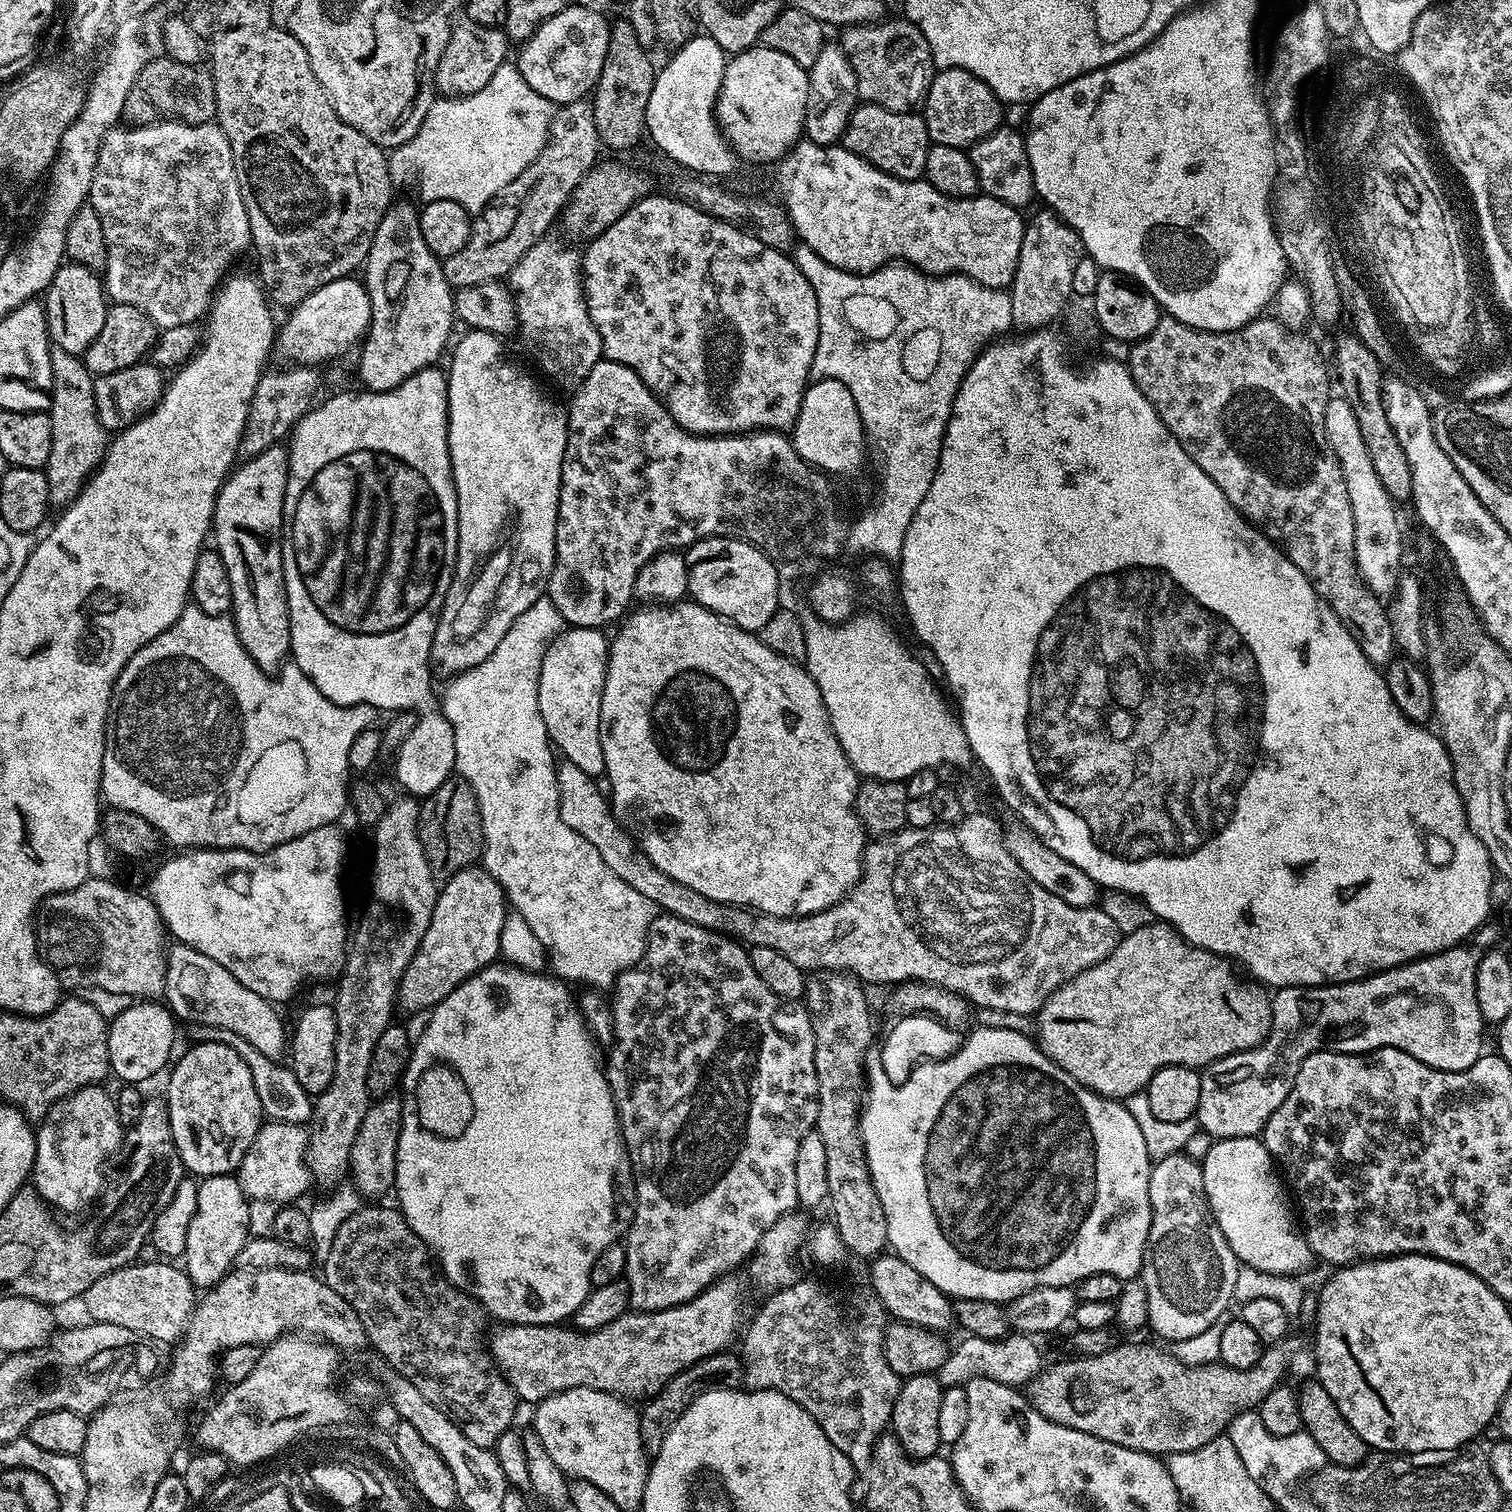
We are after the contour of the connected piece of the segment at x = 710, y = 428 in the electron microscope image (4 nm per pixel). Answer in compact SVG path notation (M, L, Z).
M648 194L637 200L635 206L626 210L626 214L622 214L620 224L622 229L624 228L624 256L615 256L610 245L600 244L586 252L582 260L584 293L588 297L590 318L602 338L604 356L635 370L647 388L672 388L668 392L666 407L669 414L688 432L715 436L753 430L791 429L800 413L804 389L810 383L814 350L821 336L818 326L818 298L814 294L814 286L810 286L806 274L802 274L791 255L758 242L758 238L746 234L740 228L730 226L730 222L722 222L690 206L685 200L676 199L675 195L652 195Z

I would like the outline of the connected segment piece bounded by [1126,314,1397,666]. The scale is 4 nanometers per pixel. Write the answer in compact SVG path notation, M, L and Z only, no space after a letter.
M1167 314L1161 315L1158 326L1154 326L1152 333L1146 338L1136 341L1127 349L1128 372L1134 378L1138 390L1142 390L1144 397L1154 406L1158 418L1162 418L1162 422L1178 438L1182 450L1186 450L1186 454L1190 454L1190 458L1194 458L1194 462L1198 462L1202 471L1215 482L1218 490L1222 490L1222 494L1226 494L1228 501L1238 509L1249 524L1256 525L1269 540L1277 545L1288 544L1286 554L1290 558L1290 562L1294 562L1294 566L1298 566L1298 570L1302 570L1302 574L1306 574L1308 581L1316 587L1316 594L1321 601L1340 619L1345 630L1355 640L1360 641L1362 654L1366 654L1366 658L1371 664L1387 666L1397 655L1394 630L1390 630L1390 618L1386 611L1385 601L1373 595L1365 587L1356 569L1354 518L1350 510L1350 496L1346 490L1340 463L1336 460L1336 455L1332 452L1332 447L1328 444L1324 433L1324 405L1326 403L1324 391L1327 390L1328 384L1330 388L1329 369L1326 367L1325 361L1324 364L1320 361L1320 352L1310 341L1302 340L1298 334L1289 334L1284 326L1274 318L1264 319L1251 320L1249 324L1235 328L1232 332L1201 332L1198 328L1186 326L1186 322L1178 322L1178 318Z

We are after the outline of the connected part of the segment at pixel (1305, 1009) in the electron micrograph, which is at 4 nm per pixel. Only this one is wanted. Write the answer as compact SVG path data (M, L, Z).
M1457 946L1447 948L1444 952L1435 952L1433 956L1421 956L1419 960L1412 960L1409 964L1399 964L1396 968L1388 968L1385 972L1377 972L1366 976L1362 980L1351 980L1345 984L1319 984L1317 988L1277 988L1271 997L1272 1002L1272 1028L1268 1037L1256 1048L1245 1052L1236 1052L1232 1056L1224 1056L1221 1060L1215 1060L1200 1072L1200 1093L1198 1094L1198 1106L1195 1119L1199 1121L1199 1127L1210 1133L1216 1140L1229 1140L1230 1138L1242 1138L1243 1136L1259 1137L1264 1131L1268 1121L1269 1112L1278 1110L1282 1102L1286 1102L1286 1094L1294 1086L1294 1078L1302 1066L1302 1062L1312 1052L1373 1052L1375 1048L1397 1048L1422 1062L1431 1068L1437 1068L1443 1072L1461 1072L1474 1062L1478 1062L1484 1048L1484 1029L1486 1023L1478 1008L1478 999L1475 994L1475 972L1482 955L1481 949L1468 948L1469 946Z

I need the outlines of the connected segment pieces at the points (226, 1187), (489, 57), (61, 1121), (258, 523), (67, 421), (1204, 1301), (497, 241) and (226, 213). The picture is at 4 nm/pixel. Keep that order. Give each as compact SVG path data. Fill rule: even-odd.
M232 1174L203 1177L198 1184L198 1210L194 1210L194 1219L190 1221L190 1231L186 1233L186 1250L182 1257L182 1267L197 1289L211 1289L233 1271L242 1243L240 1228L242 1232L242 1193L239 1179Z
M464 18L461 24L453 23L448 33L446 50L442 50L442 58L438 62L437 93L441 97L451 98L469 96L482 90L482 86L486 86L486 82L494 78L498 66L502 66L509 59L508 47L510 47L510 41L503 27L491 28L471 18Z
M91 1084L75 1092L48 1111L48 1115L39 1121L34 1135L36 1160L32 1163L30 1180L45 1204L57 1213L84 1212L92 1203L93 1207L106 1187L106 1169L119 1153L126 1135L118 1122L113 1093L108 1093L100 1084Z
M279 443L262 450L262 454L247 457L220 487L216 513L212 515L214 548L230 574L230 615L236 621L236 633L257 666L267 672L283 665L292 650L282 543L288 456L289 449Z
M53 346L50 350L52 371L52 407L48 412L52 427L50 458L46 465L48 489L53 505L67 506L82 491L89 476L100 467L110 443L109 433L98 422L94 406L94 377L75 352Z
M1183 1151L1155 1161L1152 1164L1152 1173L1150 1174L1150 1202L1152 1203L1152 1225L1150 1226L1150 1234L1148 1235L1148 1246L1144 1250L1144 1267L1142 1269L1142 1279L1146 1286L1146 1296L1150 1302L1148 1323L1151 1331L1156 1331L1162 1339L1168 1340L1167 1342L1194 1338L1194 1334L1202 1334L1202 1330L1206 1330L1206 1326L1210 1326L1218 1317L1225 1315L1229 1311L1227 1309L1228 1303L1232 1304L1234 1300L1234 1284L1237 1281L1241 1263L1237 1260L1234 1250L1230 1250L1230 1246L1226 1242L1222 1230L1217 1226L1216 1221L1212 1219L1212 1211L1208 1205L1206 1190L1204 1189L1204 1170L1201 1161L1192 1159L1191 1156L1185 1154Z
M583 99L575 100L569 104L559 105L559 107L553 111L550 130L548 131L548 140L544 143L544 148L538 154L538 158L534 162L530 162L530 166L526 166L526 170L522 170L522 174L518 174L518 178L514 178L514 182L510 182L506 185L506 187L492 199L492 203L473 219L472 233L466 242L466 246L462 246L462 250L458 250L458 254L447 257L447 259L443 261L444 273L453 289L465 288L466 286L478 286L482 282L490 282L491 280L503 281L508 273L511 272L513 266L522 258L522 254L526 254L526 250L530 250L530 246L534 246L538 241L545 239L545 237L549 235L548 227L559 218L560 211L564 208L564 203L566 203L567 200L569 203L569 201L573 199L576 187L584 181L586 174L596 167L598 163L598 157L596 157L596 155L598 155L599 152L602 152L602 145L600 142L600 135L598 134L598 126L594 126L591 103L589 103L587 99Z
M161 122L159 124L141 124L139 126L117 126L111 128L98 150L98 166L94 166L94 182L90 186L88 200L98 210L98 218L102 218L102 230L106 234L108 247L108 267L106 269L106 292L115 303L134 306L142 310L152 319L157 329L170 326L196 324L207 313L214 293L225 279L228 267L240 256L240 251L252 243L250 222L246 214L246 206L242 198L242 190L238 186L238 178L234 170L234 158L230 150L230 142L219 124L181 124L179 122Z

